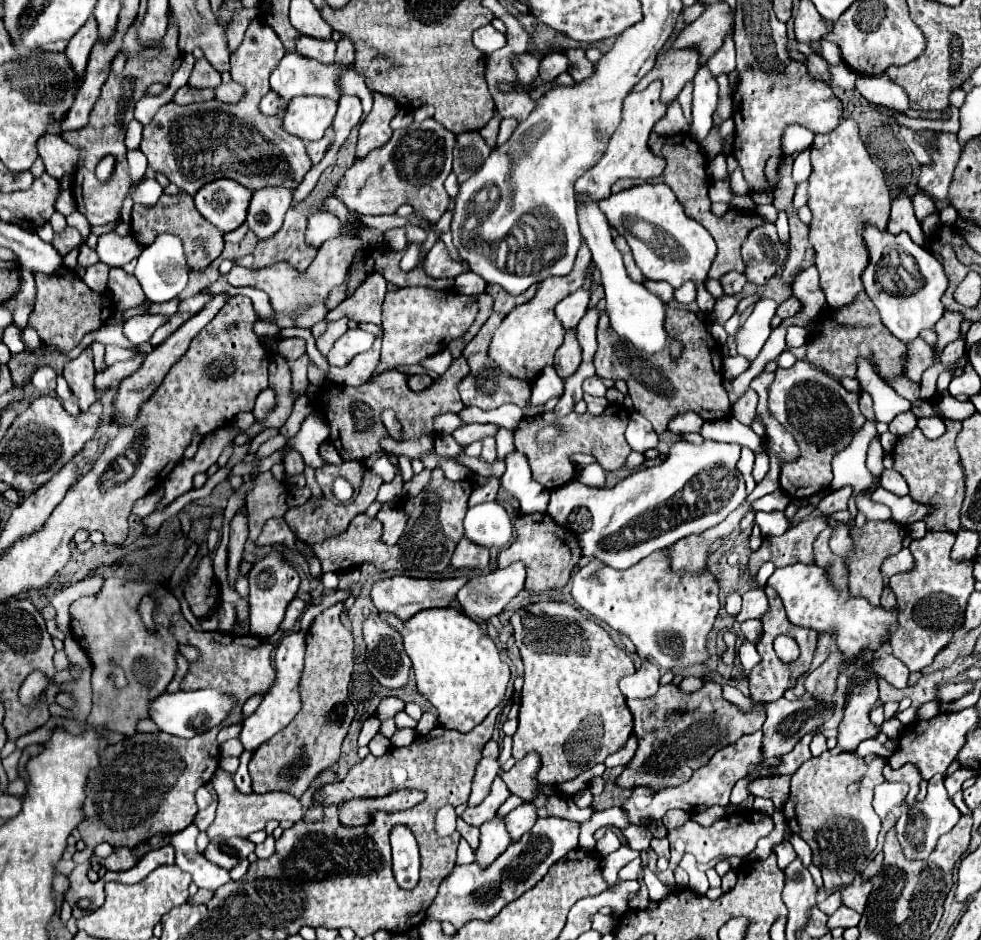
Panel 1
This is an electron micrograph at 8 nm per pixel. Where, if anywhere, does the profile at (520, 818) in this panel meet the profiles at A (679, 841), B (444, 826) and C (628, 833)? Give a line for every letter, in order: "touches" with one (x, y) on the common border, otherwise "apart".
A: apart
B: apart
C: apart

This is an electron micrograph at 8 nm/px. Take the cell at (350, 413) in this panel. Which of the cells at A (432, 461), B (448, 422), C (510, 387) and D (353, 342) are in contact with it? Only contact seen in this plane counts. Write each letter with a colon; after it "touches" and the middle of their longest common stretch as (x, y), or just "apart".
A: touches (425, 435)
B: touches (440, 413)
C: touches (462, 379)
D: apart

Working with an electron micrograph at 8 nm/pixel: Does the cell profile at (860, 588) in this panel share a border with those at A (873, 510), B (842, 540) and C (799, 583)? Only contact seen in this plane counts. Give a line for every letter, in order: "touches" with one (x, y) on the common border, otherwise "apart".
A: touches (880, 520)
B: touches (851, 545)
C: touches (863, 598)

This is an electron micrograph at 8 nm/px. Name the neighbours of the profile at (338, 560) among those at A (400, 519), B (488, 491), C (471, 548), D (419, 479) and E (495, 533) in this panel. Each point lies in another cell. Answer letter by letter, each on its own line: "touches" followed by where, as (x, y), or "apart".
A: touches (382, 527)
B: touches (470, 496)
C: touches (454, 550)
D: touches (420, 490)
E: touches (462, 522)

